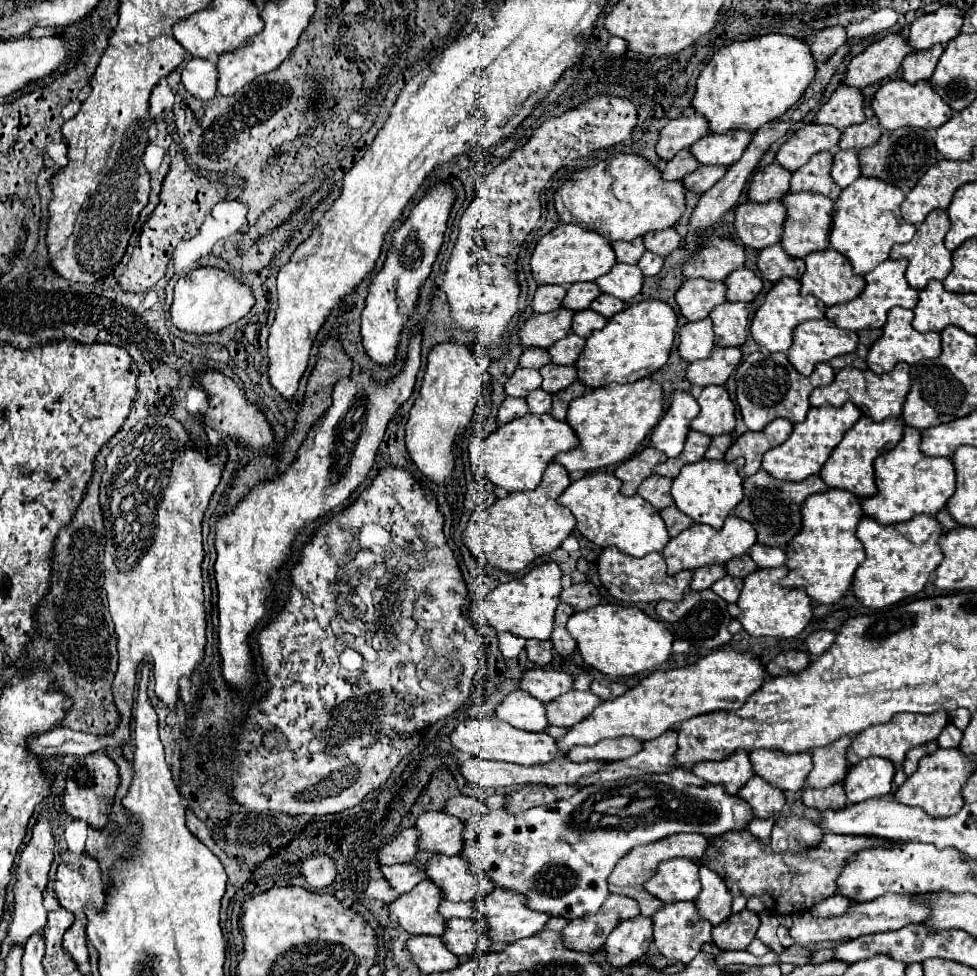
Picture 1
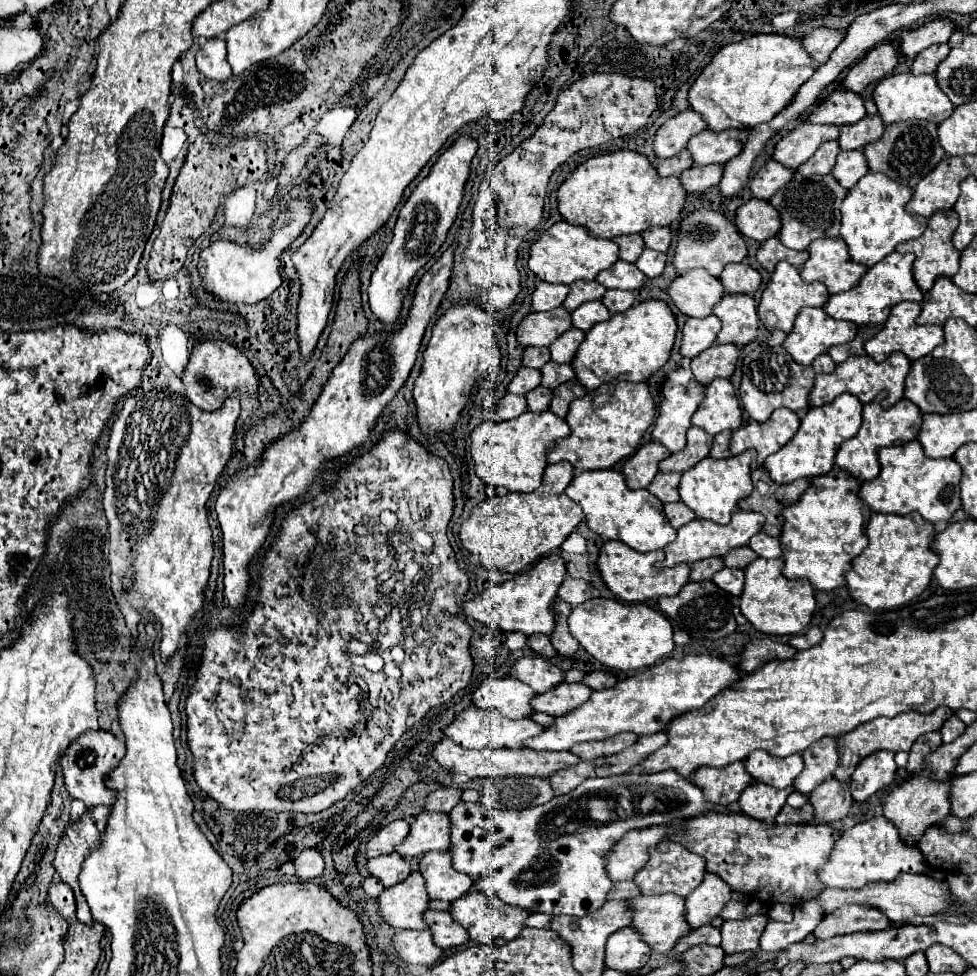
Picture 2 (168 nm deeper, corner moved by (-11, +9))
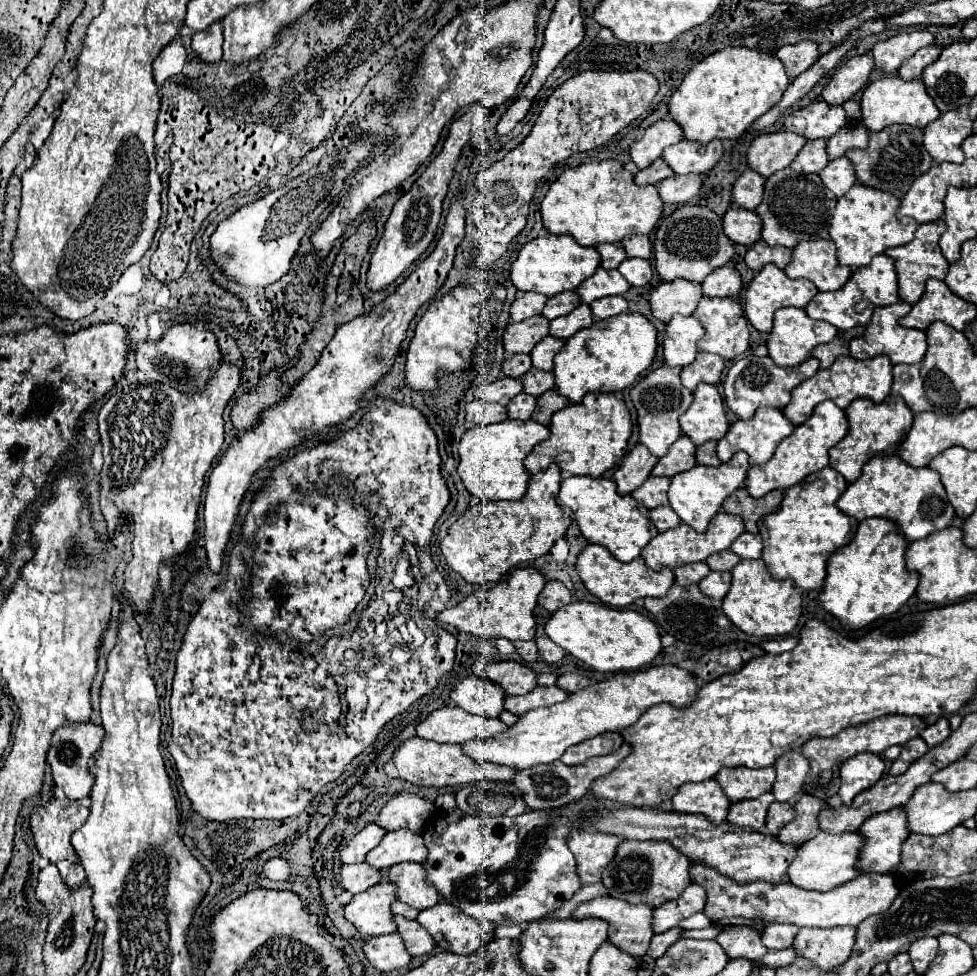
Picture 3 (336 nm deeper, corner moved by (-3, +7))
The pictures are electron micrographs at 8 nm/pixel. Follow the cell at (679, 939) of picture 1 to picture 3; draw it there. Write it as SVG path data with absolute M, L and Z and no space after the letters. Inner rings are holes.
M595 898L591 902L585 902L583 906L579 906L579 910L575 910L573 918L587 918L587 916L595 916L595 918L603 918L609 922L609 940L623 952L641 958L647 954L649 950L649 942L655 936L653 932L653 910L655 906L649 904L629 904L623 902L619 898Z

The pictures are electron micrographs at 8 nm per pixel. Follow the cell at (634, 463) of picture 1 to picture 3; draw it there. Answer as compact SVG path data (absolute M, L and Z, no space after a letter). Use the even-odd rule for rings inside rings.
M637 444L619 464L619 468L613 474L613 480L617 482L619 494L631 494L635 488L641 486L641 482L647 480L653 466L657 464L657 456L653 456L647 446Z

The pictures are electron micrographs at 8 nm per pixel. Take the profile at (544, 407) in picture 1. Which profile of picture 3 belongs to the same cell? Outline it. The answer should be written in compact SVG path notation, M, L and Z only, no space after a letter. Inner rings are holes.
M517 394L509 404L507 404L507 412L509 412L509 418L515 418L515 420L529 420L533 410L535 410L535 398L529 396L529 394Z

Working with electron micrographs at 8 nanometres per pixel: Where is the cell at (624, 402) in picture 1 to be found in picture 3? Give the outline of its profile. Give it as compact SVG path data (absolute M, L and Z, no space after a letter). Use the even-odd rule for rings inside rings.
M589 392L585 394L581 404L571 404L555 412L549 430L549 438L537 444L525 458L525 466L531 474L547 470L547 466L555 462L567 474L603 476L627 454L627 442L633 432L633 422L625 400L607 392Z

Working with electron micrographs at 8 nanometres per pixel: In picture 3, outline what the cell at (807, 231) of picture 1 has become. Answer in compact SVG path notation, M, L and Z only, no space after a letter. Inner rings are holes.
M791 168L781 170L773 176L767 178L765 182L765 196L763 202L757 206L757 214L763 218L763 240L769 246L785 246L785 248L795 248L799 242L803 240L821 240L821 238L829 238L829 220L831 214L835 210L837 198L835 194L831 194L831 190L827 190L819 178L819 174L799 174L795 176L795 172Z

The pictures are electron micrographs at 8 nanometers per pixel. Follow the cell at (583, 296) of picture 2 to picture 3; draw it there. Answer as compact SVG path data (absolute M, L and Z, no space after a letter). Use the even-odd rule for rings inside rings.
M567 290L563 294L557 294L555 298L547 300L547 306L543 308L543 316L549 320L555 320L559 316L569 314L573 308L581 304L581 296L575 290Z

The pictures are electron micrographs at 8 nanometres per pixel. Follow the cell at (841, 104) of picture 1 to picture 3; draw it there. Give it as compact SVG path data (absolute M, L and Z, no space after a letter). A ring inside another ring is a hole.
M823 100L811 102L809 106L791 112L785 118L785 130L797 132L807 140L831 138L839 128L847 124L847 114L843 106L831 106Z

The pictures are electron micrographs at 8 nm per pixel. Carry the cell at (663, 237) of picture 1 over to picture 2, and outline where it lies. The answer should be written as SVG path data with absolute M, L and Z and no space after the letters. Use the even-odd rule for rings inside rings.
M647 228L643 234L645 240L645 248L651 250L659 250L659 252L667 252L669 244L671 244L671 230L669 228Z

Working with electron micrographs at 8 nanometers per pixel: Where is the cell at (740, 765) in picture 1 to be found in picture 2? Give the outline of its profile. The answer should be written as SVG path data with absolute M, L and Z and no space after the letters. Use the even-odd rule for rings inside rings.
M729 764L727 768L699 768L693 772L691 782L699 784L707 792L707 800L723 800L729 806L739 800L739 794L751 784L751 776L745 772L745 764Z

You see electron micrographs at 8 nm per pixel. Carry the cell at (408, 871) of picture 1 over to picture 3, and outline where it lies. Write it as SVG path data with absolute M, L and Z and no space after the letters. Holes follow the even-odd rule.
M367 862L349 864L349 866L341 868L341 884L351 894L359 894L359 892L375 886L377 882L381 882L381 872L379 872L379 868L369 866Z

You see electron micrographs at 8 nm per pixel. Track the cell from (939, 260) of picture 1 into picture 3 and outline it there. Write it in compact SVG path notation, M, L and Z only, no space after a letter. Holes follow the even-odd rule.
M939 218L935 222L921 224L915 232L915 238L909 244L885 250L885 254L895 260L895 268L897 268L897 276L899 276L899 292L901 292L903 302L915 304L921 298L921 294L925 292L925 282L929 278L943 280L947 276L949 262L945 260L945 256L941 254L941 248L939 248L939 238L943 232L945 232L945 220Z

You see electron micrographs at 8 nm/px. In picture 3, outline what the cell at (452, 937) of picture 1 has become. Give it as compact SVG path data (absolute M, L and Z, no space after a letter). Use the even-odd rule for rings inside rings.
M395 916L395 922L397 922L397 932L403 934L405 946L411 956L421 956L421 954L433 952L437 942L423 926L419 926L417 920L409 920L405 916Z

